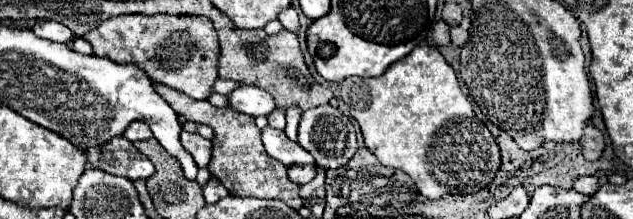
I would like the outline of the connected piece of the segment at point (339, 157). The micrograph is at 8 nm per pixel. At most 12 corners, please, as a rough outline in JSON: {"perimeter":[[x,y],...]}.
{"perimeter":[[329,104],[303,112],[299,140],[337,170],[357,152],[355,128]]}

